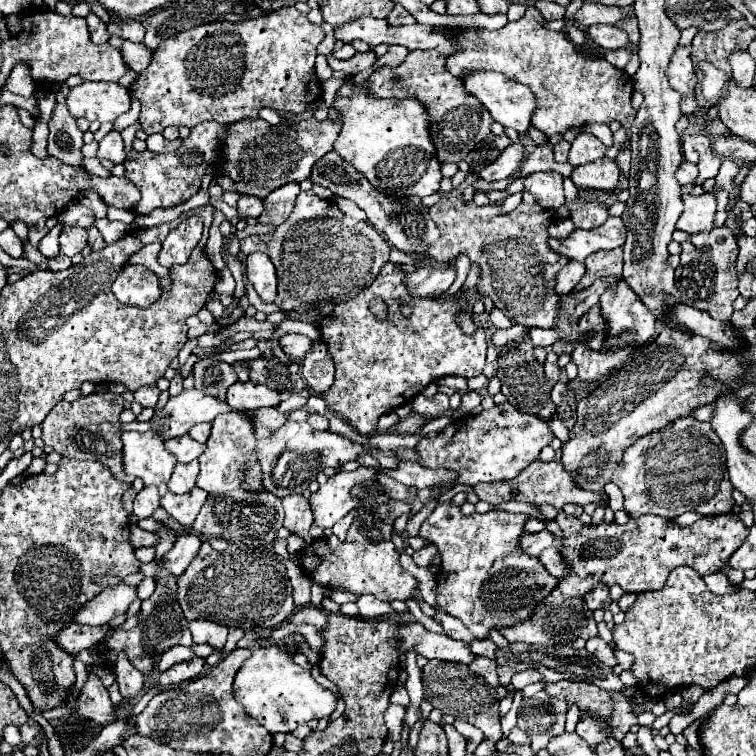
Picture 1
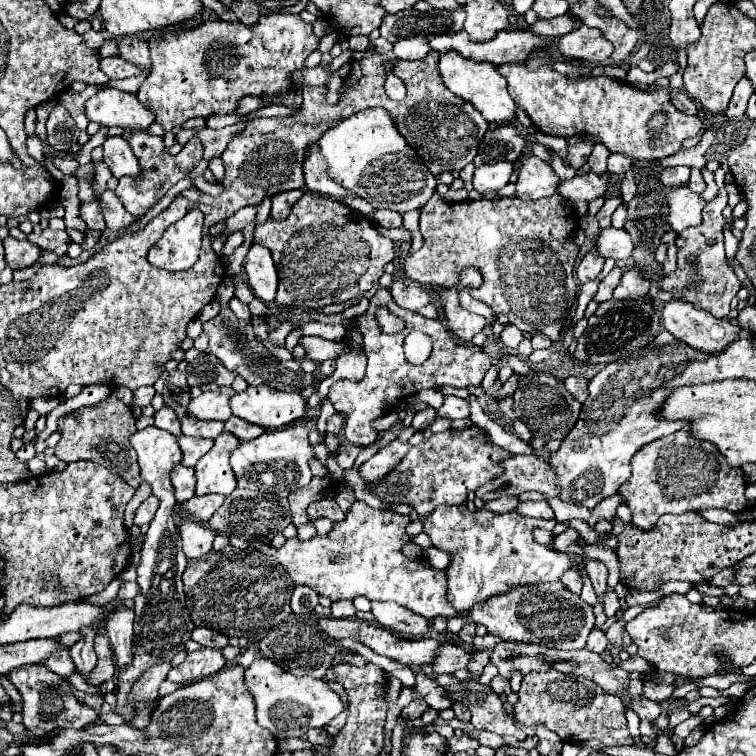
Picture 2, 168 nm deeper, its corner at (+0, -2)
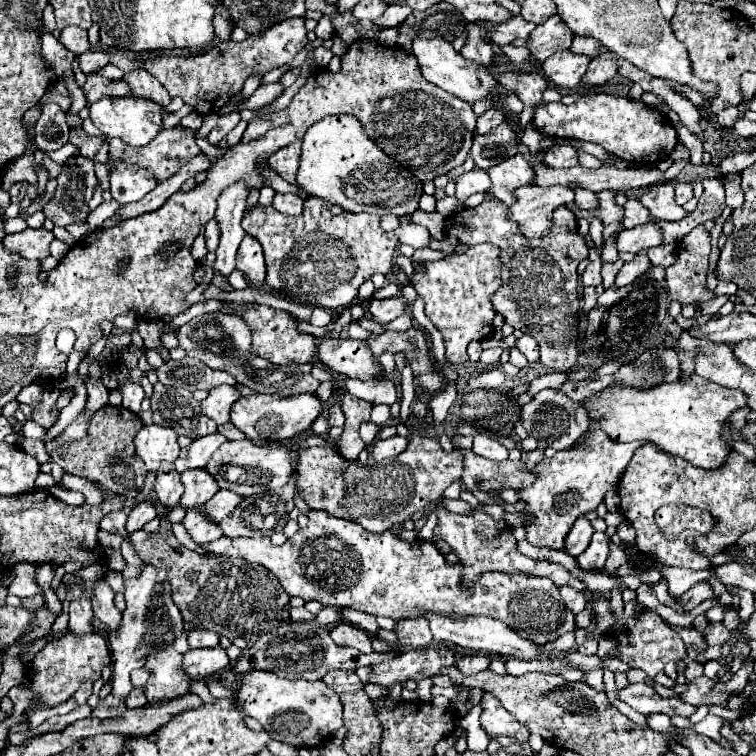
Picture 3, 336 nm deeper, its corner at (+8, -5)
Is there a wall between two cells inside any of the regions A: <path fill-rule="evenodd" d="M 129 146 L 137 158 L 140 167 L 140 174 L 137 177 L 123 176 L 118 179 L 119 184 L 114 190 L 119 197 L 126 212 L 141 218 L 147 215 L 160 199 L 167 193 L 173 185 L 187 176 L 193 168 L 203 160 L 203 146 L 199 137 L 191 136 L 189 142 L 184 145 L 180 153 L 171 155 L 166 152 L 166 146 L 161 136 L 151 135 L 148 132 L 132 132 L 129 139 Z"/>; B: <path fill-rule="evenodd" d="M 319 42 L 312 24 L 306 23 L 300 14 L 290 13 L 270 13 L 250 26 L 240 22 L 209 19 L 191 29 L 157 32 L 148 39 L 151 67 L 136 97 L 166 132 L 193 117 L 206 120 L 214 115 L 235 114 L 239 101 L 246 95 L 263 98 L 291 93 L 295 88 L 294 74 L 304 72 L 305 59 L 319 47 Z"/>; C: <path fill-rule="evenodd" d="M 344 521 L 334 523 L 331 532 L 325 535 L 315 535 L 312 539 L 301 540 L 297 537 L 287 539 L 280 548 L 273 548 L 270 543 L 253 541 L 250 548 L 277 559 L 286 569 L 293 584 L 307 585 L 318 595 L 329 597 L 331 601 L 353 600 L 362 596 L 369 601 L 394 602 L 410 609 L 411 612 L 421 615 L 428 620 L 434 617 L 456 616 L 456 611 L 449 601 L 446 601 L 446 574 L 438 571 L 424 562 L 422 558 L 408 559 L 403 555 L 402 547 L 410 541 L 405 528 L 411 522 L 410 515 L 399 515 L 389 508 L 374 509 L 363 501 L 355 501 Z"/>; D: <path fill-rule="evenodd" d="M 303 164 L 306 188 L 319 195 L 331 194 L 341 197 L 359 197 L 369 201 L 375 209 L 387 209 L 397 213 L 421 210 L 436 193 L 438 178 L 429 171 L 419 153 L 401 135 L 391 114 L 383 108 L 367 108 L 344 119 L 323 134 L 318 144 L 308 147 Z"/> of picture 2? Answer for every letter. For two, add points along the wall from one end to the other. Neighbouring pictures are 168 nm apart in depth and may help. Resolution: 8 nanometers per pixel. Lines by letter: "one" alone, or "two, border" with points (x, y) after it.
A: one
B: one
C: one
D: two, border (318, 144), (320, 154), (328, 167), (328, 174), (360, 196)

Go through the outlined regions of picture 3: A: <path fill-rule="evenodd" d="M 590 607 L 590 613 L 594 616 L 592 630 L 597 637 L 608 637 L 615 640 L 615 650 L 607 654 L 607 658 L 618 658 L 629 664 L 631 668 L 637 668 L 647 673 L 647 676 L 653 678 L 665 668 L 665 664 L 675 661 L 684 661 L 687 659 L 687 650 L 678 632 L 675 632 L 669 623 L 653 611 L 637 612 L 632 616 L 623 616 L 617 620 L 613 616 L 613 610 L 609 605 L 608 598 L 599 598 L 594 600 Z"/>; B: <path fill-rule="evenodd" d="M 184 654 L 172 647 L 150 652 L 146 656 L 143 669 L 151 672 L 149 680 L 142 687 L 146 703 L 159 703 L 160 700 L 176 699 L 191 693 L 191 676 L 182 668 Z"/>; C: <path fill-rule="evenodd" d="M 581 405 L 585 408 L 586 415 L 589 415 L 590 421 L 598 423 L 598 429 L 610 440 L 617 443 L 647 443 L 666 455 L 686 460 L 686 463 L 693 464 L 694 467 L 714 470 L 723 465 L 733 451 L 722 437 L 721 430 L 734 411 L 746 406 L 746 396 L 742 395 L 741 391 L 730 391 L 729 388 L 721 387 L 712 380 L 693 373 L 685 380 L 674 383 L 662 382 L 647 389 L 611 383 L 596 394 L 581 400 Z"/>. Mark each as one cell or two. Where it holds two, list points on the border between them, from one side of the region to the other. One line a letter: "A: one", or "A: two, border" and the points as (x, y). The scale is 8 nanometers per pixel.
A: one
B: one
C: one

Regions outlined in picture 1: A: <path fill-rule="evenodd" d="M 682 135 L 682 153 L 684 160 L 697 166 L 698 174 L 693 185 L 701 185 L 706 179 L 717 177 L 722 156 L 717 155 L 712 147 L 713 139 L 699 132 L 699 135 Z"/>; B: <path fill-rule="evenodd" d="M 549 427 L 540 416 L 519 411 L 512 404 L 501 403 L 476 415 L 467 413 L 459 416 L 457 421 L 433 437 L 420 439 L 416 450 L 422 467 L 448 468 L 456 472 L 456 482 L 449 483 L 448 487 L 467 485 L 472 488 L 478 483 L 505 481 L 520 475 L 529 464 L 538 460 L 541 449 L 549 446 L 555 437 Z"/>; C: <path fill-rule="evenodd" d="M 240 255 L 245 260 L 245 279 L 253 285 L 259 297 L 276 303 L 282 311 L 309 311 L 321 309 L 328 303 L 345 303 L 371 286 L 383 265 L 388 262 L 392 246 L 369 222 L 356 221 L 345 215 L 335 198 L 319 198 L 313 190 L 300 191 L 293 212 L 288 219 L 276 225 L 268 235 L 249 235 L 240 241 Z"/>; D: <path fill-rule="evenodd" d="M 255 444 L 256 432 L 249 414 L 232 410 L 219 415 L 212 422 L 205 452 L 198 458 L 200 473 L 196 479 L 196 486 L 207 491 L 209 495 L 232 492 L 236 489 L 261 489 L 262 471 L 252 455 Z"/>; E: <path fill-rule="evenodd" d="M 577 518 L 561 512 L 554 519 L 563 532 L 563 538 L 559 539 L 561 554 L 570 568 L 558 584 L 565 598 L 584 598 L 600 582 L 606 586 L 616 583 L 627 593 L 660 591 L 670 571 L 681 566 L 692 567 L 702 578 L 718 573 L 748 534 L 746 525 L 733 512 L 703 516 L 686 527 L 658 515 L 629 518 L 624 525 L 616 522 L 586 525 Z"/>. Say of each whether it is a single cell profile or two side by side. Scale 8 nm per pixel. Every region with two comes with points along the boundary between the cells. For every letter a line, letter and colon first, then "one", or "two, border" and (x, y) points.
A: one
B: one
C: two, border (243, 257), (255, 251), (262, 251), (271, 261), (277, 278), (277, 292), (274, 301)
D: one
E: one

